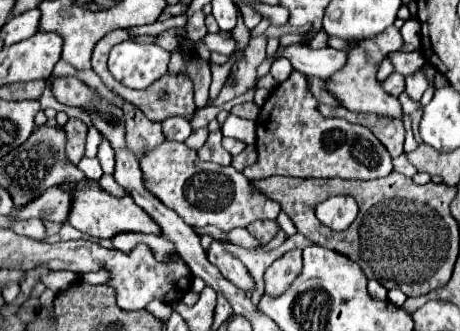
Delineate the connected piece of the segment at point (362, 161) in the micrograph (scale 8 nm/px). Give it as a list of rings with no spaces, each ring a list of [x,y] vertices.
[[[293,71],[291,77],[277,85],[277,89],[269,95],[265,109],[257,119],[257,153],[259,161],[243,171],[247,179],[265,179],[273,175],[281,177],[299,177],[299,179],[323,179],[323,177],[341,177],[341,179],[377,179],[387,175],[393,169],[389,151],[379,143],[379,139],[361,125],[353,125],[345,119],[325,119],[315,107],[317,101],[309,95],[307,89],[301,87],[301,79],[305,79],[299,71]]]

